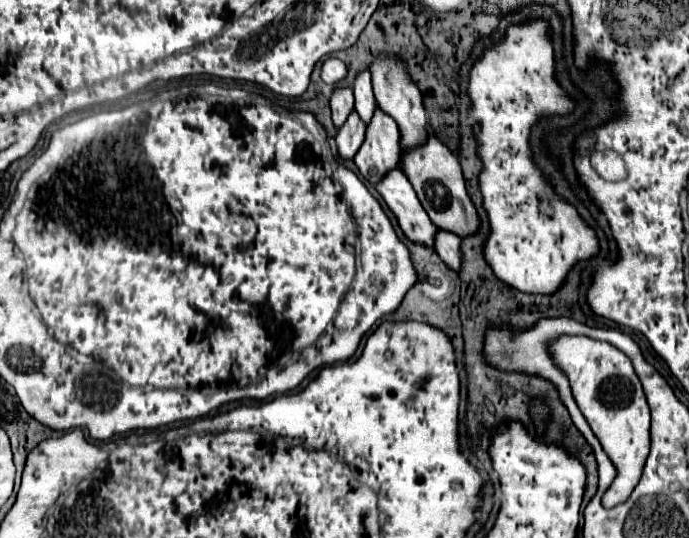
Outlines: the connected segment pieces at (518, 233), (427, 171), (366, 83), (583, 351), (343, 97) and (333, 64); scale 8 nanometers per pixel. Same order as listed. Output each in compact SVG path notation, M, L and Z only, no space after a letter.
M531 21L527 25L509 27L505 39L487 49L475 63L469 79L469 97L473 101L471 117L481 125L477 153L485 165L479 175L479 185L491 223L491 235L485 243L485 259L503 283L523 293L557 291L575 261L589 259L599 251L595 231L583 223L575 207L567 205L559 195L555 195L543 173L535 167L529 149L529 129L537 123L537 119L573 111L573 99L555 81L555 59L549 33L551 27L547 21Z
M429 131L427 143L423 147L415 147L413 151L407 151L403 161L405 161L403 173L411 181L421 205L425 207L427 215L431 217L431 221L439 229L455 233L461 239L465 239L465 235L475 235L481 225L481 217L465 189L465 179L463 179L457 157Z
M363 71L357 75L355 81L355 111L359 113L361 121L369 125L369 119L373 117L373 111L377 109L377 101L373 97L373 87L371 87L371 73Z
M563 335L553 343L551 353L555 355L559 367L567 373L581 413L617 469L611 487L601 497L603 507L611 509L619 503L625 503L641 479L641 471L651 447L649 405L641 389L641 381L635 375L629 357L603 341Z
M337 89L331 93L331 113L333 113L333 123L339 129L349 113L353 111L353 91L351 89Z
M329 58L329 61L323 63L321 77L323 77L323 81L325 81L327 85L333 85L333 83L345 79L345 75L347 75L347 67L341 60Z

